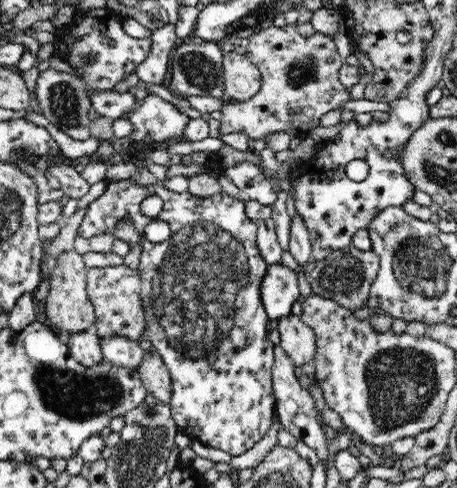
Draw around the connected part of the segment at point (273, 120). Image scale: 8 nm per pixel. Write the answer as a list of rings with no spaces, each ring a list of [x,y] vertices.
[[[294,24],[286,25],[283,28],[276,28],[276,26],[272,26],[262,30],[262,32],[254,34],[248,38],[250,40],[250,44],[248,44],[246,56],[259,70],[262,76],[262,88],[260,88],[260,92],[257,95],[254,95],[252,98],[249,98],[247,101],[242,102],[229,102],[227,101],[225,107],[221,110],[221,123],[219,127],[220,134],[232,134],[232,132],[242,132],[246,137],[254,139],[254,140],[267,140],[272,133],[275,132],[286,132],[289,136],[298,137],[300,140],[304,139],[309,135],[312,130],[314,130],[319,123],[320,118],[326,114],[326,112],[330,112],[330,110],[341,110],[341,104],[350,100],[350,90],[347,87],[344,87],[339,80],[339,72],[340,68],[345,64],[345,61],[342,61],[342,57],[338,53],[338,48],[336,47],[336,43],[334,43],[334,38],[328,37],[320,32],[316,32],[313,36],[304,37],[303,35],[298,34],[295,30]]]

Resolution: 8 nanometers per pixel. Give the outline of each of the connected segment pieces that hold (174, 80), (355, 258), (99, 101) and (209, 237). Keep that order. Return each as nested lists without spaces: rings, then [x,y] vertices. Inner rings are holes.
[[[183,41],[179,43],[168,56],[171,92],[181,97],[213,96],[214,98],[224,98],[223,62],[224,56],[219,42],[204,41],[202,44],[195,44]]]
[[[350,245],[326,255],[322,260],[315,261],[315,263],[316,265],[308,277],[313,295],[332,299],[350,310],[364,308],[379,270],[379,258],[374,250],[358,250]]]
[[[100,90],[89,95],[92,101],[93,110],[100,117],[110,117],[114,120],[122,118],[122,115],[134,108],[136,99],[134,99],[133,91],[114,92],[114,90]]]
[[[132,179],[109,181],[106,189],[103,190],[102,195],[98,196],[93,203],[90,203],[86,209],[86,214],[80,223],[77,234],[81,238],[92,238],[98,234],[112,233],[112,230],[122,222],[122,220],[131,220],[136,227],[138,233],[144,233],[144,228],[150,224],[152,220],[162,220],[170,225],[173,237],[164,240],[164,242],[150,242],[142,236],[142,253],[140,257],[140,264],[137,268],[140,271],[142,279],[141,299],[143,309],[145,312],[145,332],[144,336],[153,344],[156,352],[163,358],[167,369],[169,370],[172,381],[172,396],[169,402],[172,416],[175,423],[192,440],[198,440],[206,446],[218,448],[228,452],[232,457],[244,454],[246,450],[250,450],[265,434],[268,428],[272,426],[274,412],[276,411],[276,399],[273,391],[272,382],[272,367],[275,363],[273,348],[274,343],[268,338],[266,325],[270,320],[261,301],[262,282],[264,282],[264,275],[267,271],[267,262],[263,259],[256,242],[256,223],[250,218],[246,217],[244,213],[245,197],[235,198],[225,192],[214,194],[214,196],[200,197],[194,196],[190,191],[175,193],[168,190],[161,183],[153,185],[138,185]],[[148,196],[160,196],[163,200],[163,209],[154,217],[148,217],[140,211],[140,203]]]

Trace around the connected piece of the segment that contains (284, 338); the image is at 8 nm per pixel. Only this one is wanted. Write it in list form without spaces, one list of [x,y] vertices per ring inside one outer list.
[[[297,315],[277,320],[280,335],[279,345],[286,351],[295,366],[304,366],[313,360],[316,354],[314,331]]]

